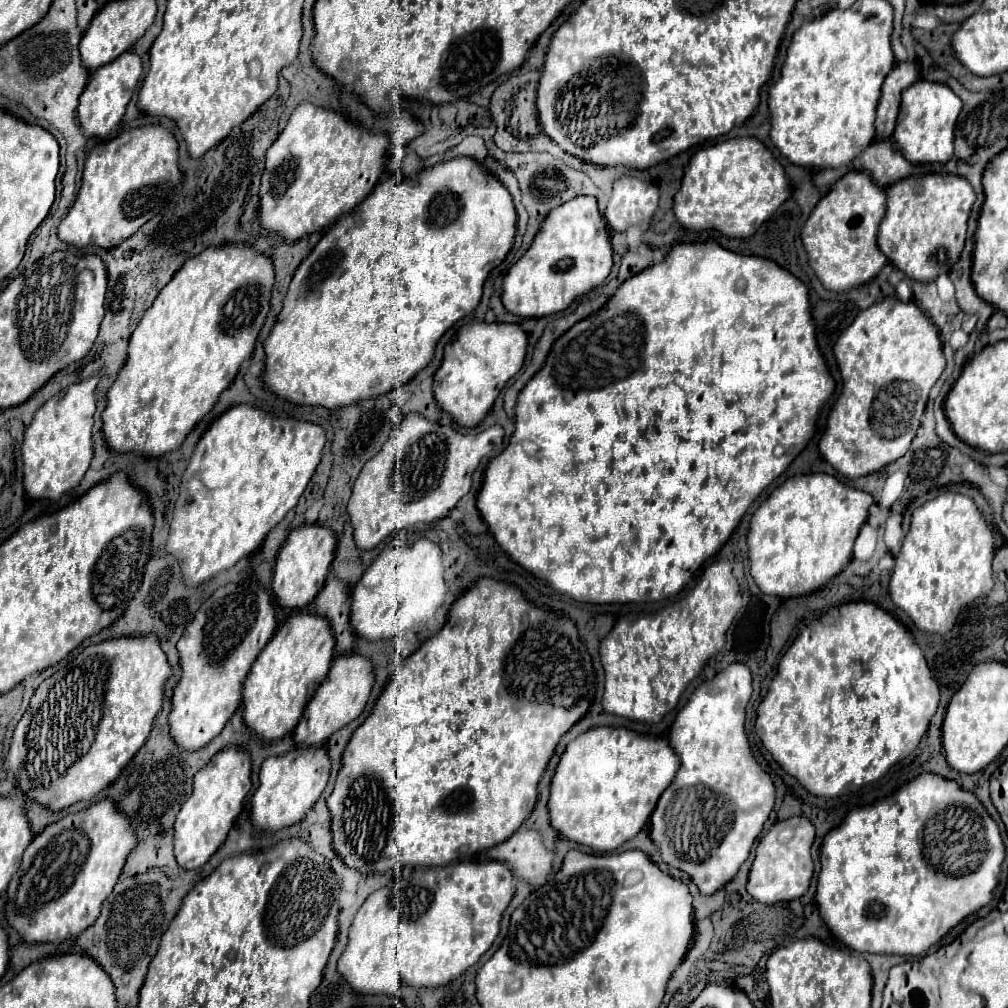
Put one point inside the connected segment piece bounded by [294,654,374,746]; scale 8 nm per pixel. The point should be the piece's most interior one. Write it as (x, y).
(341, 698)

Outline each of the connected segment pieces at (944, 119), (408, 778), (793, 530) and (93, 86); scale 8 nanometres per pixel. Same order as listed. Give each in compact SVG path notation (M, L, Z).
M918 80L902 92L900 114L894 130L894 144L908 162L946 164L954 154L954 126L962 110L962 100L946 84Z
M480 578L470 590L466 590L464 596L460 596L452 604L446 626L438 634L428 638L414 654L398 662L388 688L380 694L372 714L352 732L348 746L342 754L342 768L334 792L328 798L328 810L332 812L332 822L330 822L334 836L332 846L336 854L342 858L342 862L348 868L354 868L362 874L372 874L372 872L382 874L396 866L406 866L406 864L446 866L458 860L466 860L466 858L470 860L470 856L474 856L476 852L504 842L520 828L520 824L532 812L536 804L538 780L546 770L546 764L552 758L556 744L588 712L592 704L590 698L594 698L594 670L592 670L590 654L584 642L580 640L574 622L562 614L540 610L534 604L526 602L518 586L494 578Z
M800 474L780 484L752 514L748 530L750 574L764 594L794 598L818 590L852 558L854 540L868 518L872 496L828 474Z
M126 50L114 62L98 68L90 76L90 82L86 84L86 88L80 96L80 104L78 104L78 120L80 120L80 126L84 130L84 136L106 138L120 124L120 120L126 112L126 104L130 102L134 88L140 80L140 74L142 74L140 56L134 54L132 50Z

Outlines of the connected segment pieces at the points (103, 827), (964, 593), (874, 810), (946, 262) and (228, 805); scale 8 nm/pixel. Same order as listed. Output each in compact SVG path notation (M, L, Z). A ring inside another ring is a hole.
M108 798L50 824L28 844L20 870L10 880L6 890L8 924L28 944L60 944L76 938L98 918L100 906L118 882L132 848L130 822L114 810L114 802Z
M942 494L920 508L914 510L910 530L904 538L902 550L896 556L896 564L890 578L890 598L892 602L904 610L910 620L916 624L916 628L932 634L946 634L952 630L960 610L976 600L990 594L994 582L992 582L992 556L994 556L994 536L988 528L986 520L978 512L972 498L964 494Z
M924 772L918 778L910 780L906 786L902 786L896 794L888 796L886 800L876 802L876 804L868 804L868 806L860 806L860 808L852 810L844 818L844 822L840 826L832 828L826 834L824 844L820 848L820 860L822 860L822 870L820 870L820 876L818 876L816 904L818 904L818 912L820 912L822 920L826 922L826 926L830 928L830 932L838 940L842 940L848 948L858 950L858 952L918 956L918 954L926 952L932 944L936 944L944 934L948 934L948 930L952 930L968 914L980 910L982 906L986 906L992 900L992 892L994 892L994 888L998 884L1000 864L1004 860L1004 844L1002 844L998 824L988 816L986 808L982 806L982 802L972 792L956 786L956 782L946 780L946 778L942 778L938 774Z
M926 174L926 176L910 176L902 182L896 182L888 188L886 198L886 216L880 222L878 230L878 246L882 254L888 258L888 262L904 272L908 278L918 282L932 282L940 274L950 272L950 268L958 262L960 252L964 248L966 240L966 228L968 228L968 216L970 208L974 204L976 196L972 186L966 182L966 178L958 178L952 174Z
M238 746L218 752L202 770L198 770L194 776L194 790L174 822L174 854L184 870L204 866L208 858L224 844L234 820L242 812L244 796L250 788L250 756Z

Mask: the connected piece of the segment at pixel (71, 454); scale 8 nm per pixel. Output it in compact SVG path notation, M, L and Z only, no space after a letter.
M88 378L76 384L70 384L64 388L58 396L50 398L32 418L30 426L24 430L24 442L22 442L22 472L24 472L24 490L30 498L48 498L48 500L60 500L62 494L76 488L86 474L90 460L92 460L92 416L96 410L96 390L98 378Z

